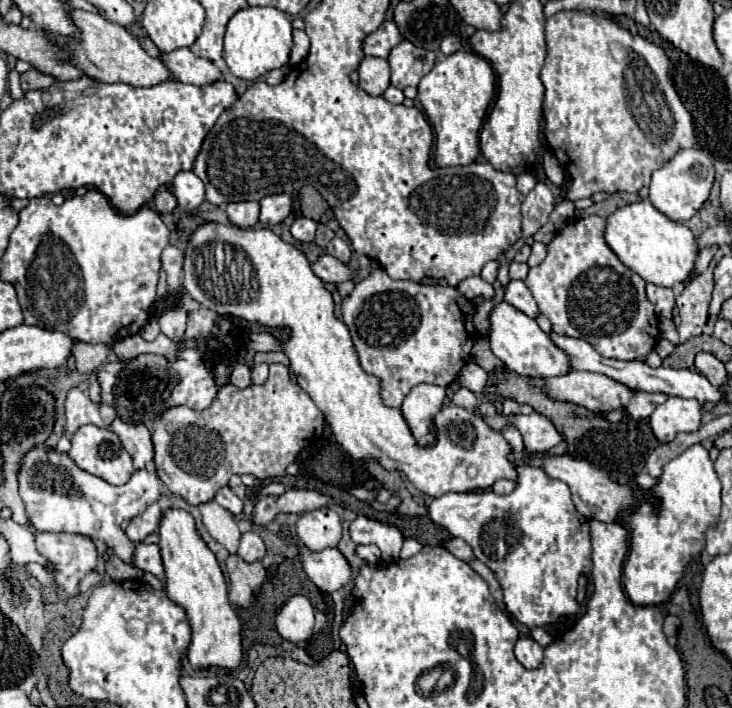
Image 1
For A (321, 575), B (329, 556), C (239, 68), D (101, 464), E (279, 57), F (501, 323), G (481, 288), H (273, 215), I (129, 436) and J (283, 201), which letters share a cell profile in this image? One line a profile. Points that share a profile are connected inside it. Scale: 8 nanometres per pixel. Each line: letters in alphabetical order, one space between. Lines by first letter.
A B
C E
D
F
G
H J
I

